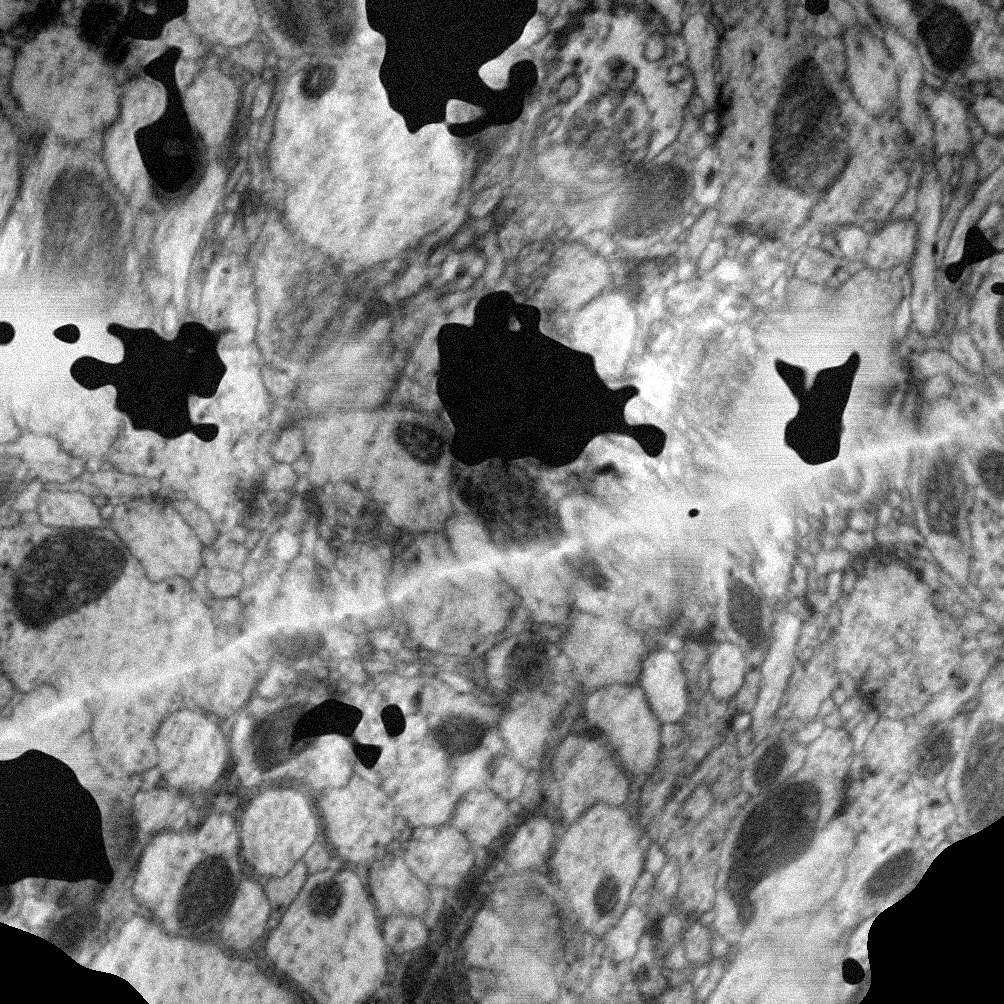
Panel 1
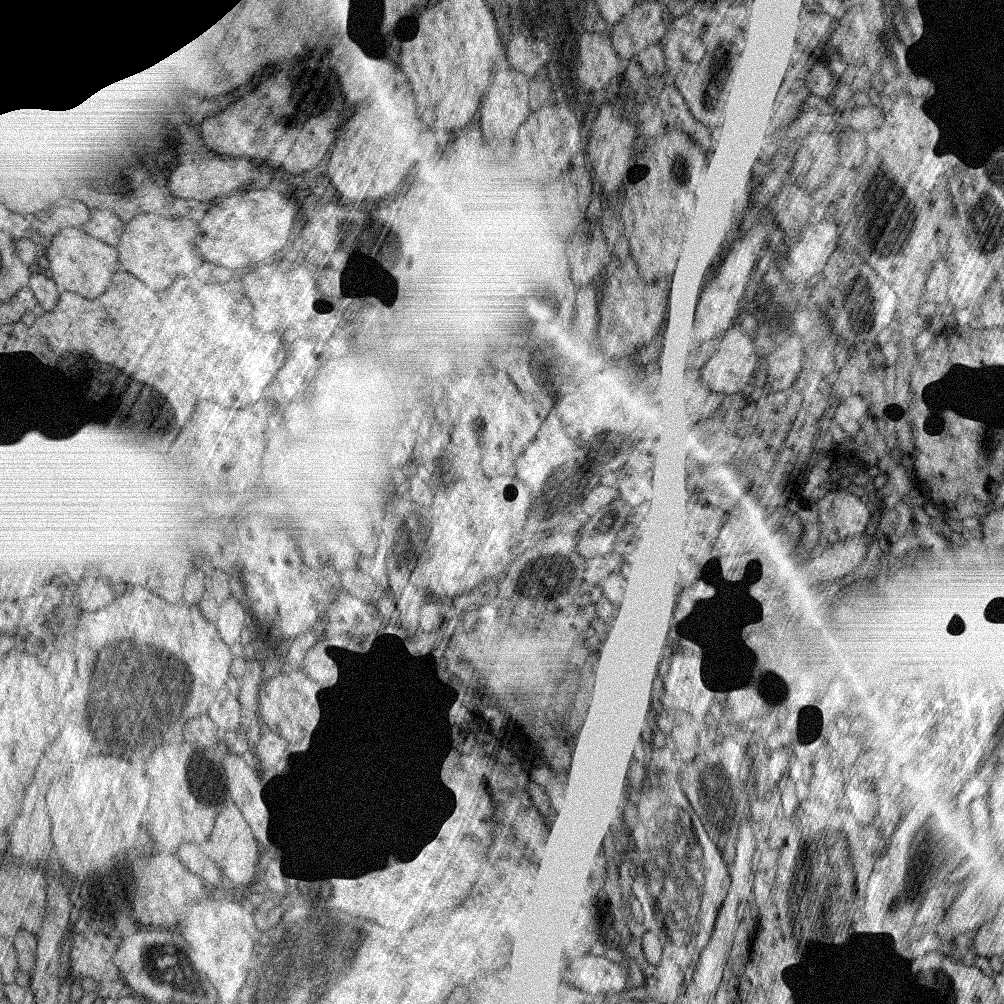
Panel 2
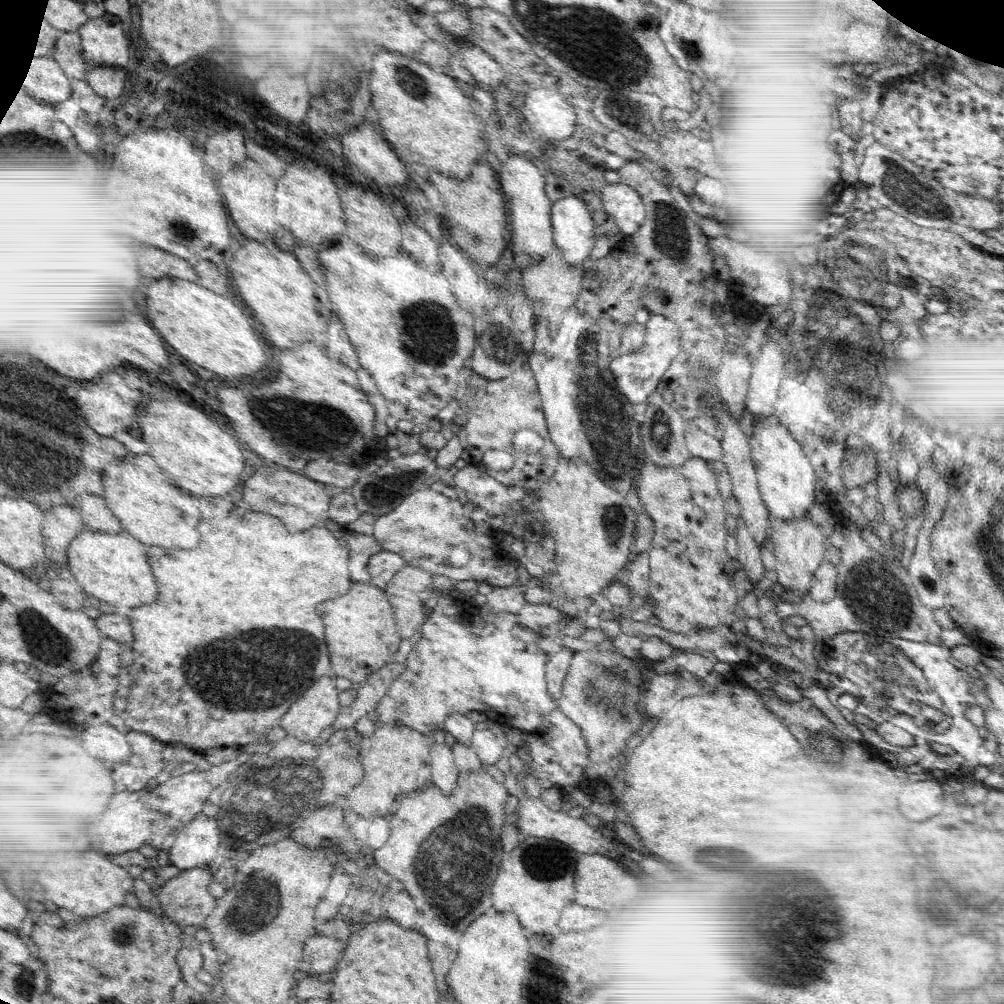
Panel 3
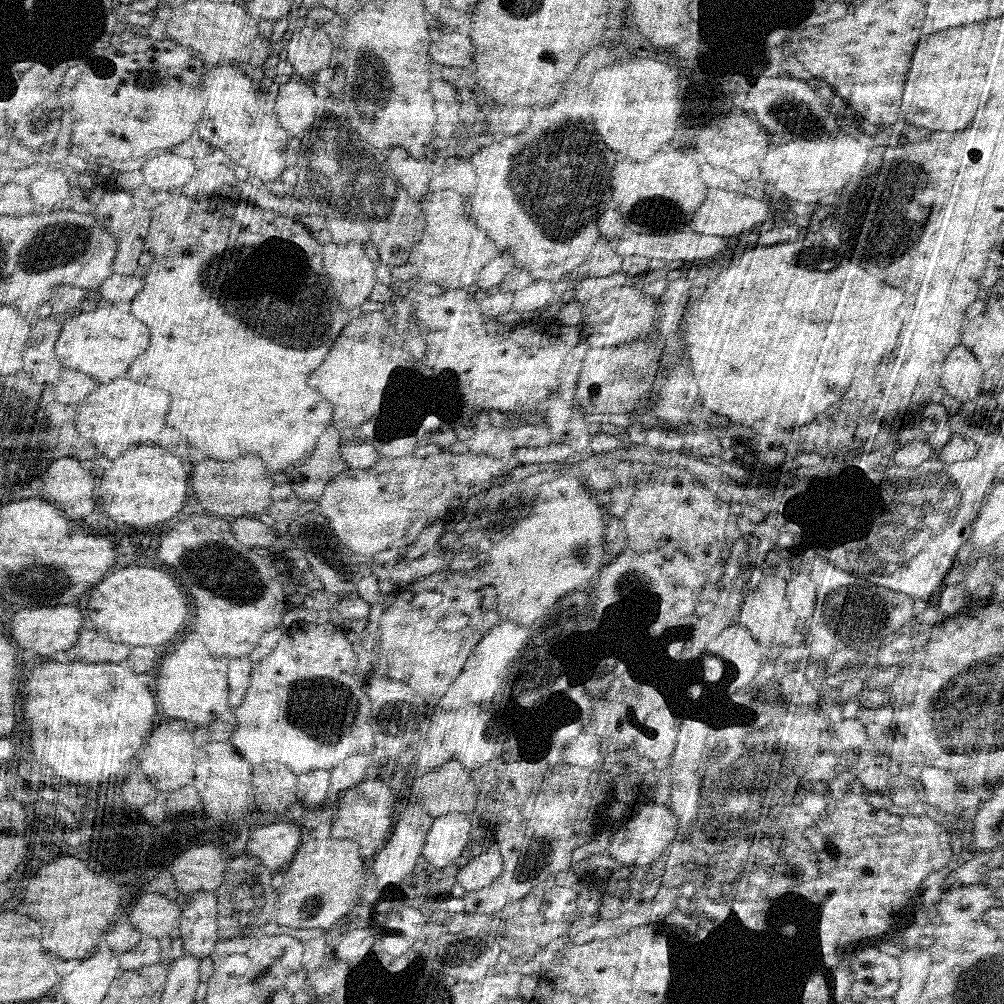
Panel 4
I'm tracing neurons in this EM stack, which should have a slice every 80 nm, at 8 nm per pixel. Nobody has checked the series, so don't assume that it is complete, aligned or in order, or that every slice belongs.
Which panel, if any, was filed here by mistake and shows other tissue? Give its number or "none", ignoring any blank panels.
none

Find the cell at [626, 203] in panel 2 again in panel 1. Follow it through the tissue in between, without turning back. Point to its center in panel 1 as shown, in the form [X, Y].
[596, 858]

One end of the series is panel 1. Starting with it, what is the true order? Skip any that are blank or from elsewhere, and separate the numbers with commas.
1, 3, 4, 2

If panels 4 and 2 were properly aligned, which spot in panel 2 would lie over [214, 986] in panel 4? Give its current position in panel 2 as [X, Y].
[698, 19]

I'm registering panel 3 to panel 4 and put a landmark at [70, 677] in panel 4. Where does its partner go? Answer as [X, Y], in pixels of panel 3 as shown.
[145, 227]

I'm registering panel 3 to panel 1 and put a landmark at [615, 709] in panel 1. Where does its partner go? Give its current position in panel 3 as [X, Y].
[525, 252]

